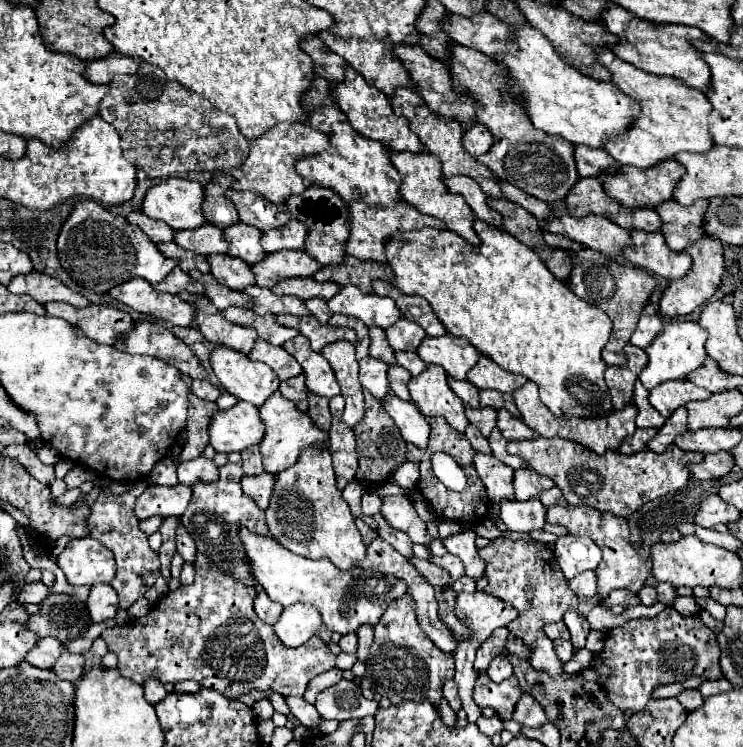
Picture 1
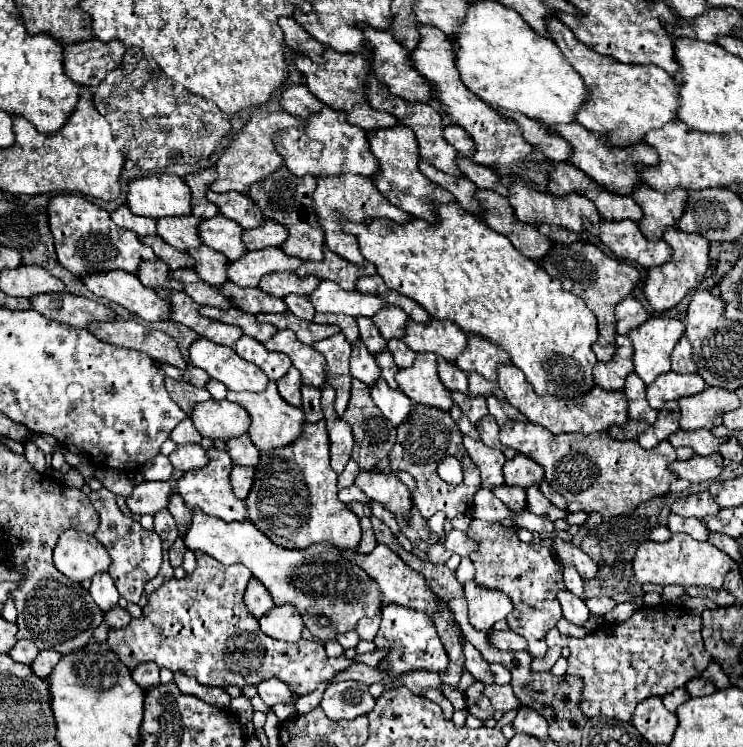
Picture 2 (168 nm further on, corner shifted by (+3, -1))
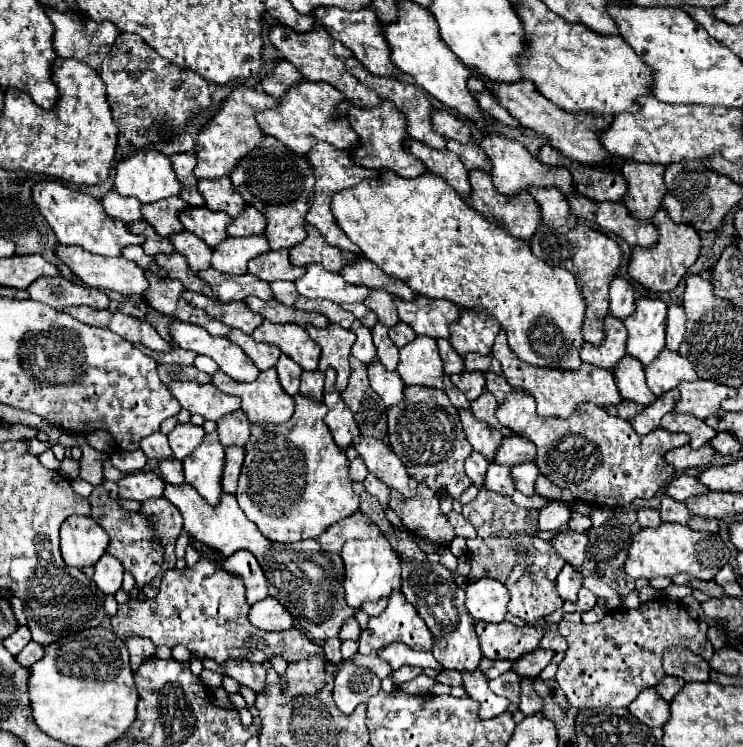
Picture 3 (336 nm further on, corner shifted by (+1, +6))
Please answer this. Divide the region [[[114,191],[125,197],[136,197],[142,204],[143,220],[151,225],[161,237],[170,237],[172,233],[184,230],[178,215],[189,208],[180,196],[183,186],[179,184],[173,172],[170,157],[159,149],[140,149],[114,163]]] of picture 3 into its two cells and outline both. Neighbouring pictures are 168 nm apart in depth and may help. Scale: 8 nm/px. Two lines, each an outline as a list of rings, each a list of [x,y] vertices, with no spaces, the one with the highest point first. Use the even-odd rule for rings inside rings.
[[[140,149],[114,163],[114,191],[125,197],[136,197],[142,205],[154,203],[167,197],[180,196],[183,186],[173,172],[170,157],[159,149]]]
[[[181,196],[167,197],[154,203],[142,205],[143,220],[151,225],[161,237],[170,237],[172,233],[184,230],[178,215],[189,208]]]

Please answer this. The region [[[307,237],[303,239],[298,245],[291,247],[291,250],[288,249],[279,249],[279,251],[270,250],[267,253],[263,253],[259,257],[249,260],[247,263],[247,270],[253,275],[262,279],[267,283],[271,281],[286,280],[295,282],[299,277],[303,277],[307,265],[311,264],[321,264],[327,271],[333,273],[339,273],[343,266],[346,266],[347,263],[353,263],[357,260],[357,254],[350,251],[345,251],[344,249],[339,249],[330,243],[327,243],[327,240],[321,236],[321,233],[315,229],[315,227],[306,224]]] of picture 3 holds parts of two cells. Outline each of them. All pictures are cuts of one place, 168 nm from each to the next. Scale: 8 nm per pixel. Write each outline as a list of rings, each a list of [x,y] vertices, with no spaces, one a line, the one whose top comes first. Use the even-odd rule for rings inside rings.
[[[306,224],[307,237],[298,245],[291,247],[289,261],[297,267],[321,264],[327,271],[339,273],[347,263],[357,260],[357,254],[339,249],[321,236],[315,227]]]
[[[288,249],[270,250],[249,260],[247,270],[267,283],[278,280],[295,282],[306,271],[305,267],[290,263]]]

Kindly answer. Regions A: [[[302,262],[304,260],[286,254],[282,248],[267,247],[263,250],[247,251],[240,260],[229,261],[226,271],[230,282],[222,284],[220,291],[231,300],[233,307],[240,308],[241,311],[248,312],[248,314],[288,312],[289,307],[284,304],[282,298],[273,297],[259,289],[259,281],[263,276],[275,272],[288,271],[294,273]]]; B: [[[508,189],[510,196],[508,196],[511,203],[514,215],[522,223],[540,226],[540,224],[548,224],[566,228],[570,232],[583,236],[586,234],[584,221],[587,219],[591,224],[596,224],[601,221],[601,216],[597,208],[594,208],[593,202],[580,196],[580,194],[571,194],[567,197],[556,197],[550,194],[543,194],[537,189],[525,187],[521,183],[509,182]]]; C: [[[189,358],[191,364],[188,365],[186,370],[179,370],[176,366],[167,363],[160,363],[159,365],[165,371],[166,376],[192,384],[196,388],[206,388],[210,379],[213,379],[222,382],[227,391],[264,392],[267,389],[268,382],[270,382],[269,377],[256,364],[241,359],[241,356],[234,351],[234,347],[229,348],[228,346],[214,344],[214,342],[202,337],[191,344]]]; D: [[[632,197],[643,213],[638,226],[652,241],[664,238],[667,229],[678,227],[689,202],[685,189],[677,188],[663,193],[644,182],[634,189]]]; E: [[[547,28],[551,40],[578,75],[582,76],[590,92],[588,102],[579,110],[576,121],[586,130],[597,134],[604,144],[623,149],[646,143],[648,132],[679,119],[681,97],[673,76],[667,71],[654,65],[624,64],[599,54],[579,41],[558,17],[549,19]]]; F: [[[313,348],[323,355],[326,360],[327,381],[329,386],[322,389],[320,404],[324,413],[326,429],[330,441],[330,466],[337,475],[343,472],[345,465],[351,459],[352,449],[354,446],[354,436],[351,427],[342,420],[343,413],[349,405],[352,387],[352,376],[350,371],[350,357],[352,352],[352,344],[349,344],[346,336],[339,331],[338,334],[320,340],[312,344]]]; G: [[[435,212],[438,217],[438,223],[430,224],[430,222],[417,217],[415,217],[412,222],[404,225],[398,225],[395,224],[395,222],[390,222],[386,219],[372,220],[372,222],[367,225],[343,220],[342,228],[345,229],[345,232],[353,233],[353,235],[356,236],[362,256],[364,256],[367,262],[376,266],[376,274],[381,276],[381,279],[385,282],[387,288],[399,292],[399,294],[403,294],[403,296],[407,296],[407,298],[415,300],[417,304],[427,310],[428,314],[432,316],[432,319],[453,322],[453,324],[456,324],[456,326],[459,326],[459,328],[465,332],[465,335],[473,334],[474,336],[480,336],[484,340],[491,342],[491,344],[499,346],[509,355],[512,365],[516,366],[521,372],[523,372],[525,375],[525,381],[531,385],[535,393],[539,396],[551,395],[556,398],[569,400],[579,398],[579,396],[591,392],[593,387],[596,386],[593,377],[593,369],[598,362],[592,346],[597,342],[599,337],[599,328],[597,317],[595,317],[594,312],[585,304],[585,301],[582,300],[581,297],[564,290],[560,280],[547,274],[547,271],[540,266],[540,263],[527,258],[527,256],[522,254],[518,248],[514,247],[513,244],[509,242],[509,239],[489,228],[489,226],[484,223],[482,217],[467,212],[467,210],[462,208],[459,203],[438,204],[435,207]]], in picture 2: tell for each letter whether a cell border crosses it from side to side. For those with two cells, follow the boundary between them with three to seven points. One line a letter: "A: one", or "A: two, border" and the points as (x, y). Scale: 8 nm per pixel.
A: two, border (230, 281), (242, 286), (257, 287)
B: one
C: two, border (190, 364), (200, 367), (210, 378)
D: one
E: one
F: two, border (330, 384), (335, 393), (333, 401), (334, 412), (341, 417)
G: one

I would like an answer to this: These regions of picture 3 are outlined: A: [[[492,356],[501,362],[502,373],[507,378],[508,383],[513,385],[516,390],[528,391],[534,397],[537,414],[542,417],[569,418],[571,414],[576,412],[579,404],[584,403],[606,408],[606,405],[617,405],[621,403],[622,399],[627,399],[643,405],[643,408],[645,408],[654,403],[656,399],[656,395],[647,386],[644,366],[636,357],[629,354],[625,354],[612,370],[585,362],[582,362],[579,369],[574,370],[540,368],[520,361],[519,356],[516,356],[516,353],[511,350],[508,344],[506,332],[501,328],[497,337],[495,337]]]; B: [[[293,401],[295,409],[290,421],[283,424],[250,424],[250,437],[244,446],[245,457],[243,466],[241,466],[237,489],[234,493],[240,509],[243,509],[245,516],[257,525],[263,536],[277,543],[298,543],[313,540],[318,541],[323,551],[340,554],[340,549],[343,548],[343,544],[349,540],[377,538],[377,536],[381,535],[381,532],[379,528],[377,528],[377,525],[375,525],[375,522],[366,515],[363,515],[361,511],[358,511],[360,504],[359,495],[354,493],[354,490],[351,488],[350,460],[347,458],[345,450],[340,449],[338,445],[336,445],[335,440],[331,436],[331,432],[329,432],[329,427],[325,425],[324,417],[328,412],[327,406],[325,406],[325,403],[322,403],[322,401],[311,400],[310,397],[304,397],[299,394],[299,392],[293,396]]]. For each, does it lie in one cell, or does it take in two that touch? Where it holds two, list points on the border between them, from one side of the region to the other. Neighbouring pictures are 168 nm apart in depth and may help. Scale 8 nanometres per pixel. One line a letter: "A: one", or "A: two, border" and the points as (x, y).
A: two, border (612, 370), (614, 384), (622, 398)
B: two, border (358, 511), (331, 524), (318, 537), (318, 540)

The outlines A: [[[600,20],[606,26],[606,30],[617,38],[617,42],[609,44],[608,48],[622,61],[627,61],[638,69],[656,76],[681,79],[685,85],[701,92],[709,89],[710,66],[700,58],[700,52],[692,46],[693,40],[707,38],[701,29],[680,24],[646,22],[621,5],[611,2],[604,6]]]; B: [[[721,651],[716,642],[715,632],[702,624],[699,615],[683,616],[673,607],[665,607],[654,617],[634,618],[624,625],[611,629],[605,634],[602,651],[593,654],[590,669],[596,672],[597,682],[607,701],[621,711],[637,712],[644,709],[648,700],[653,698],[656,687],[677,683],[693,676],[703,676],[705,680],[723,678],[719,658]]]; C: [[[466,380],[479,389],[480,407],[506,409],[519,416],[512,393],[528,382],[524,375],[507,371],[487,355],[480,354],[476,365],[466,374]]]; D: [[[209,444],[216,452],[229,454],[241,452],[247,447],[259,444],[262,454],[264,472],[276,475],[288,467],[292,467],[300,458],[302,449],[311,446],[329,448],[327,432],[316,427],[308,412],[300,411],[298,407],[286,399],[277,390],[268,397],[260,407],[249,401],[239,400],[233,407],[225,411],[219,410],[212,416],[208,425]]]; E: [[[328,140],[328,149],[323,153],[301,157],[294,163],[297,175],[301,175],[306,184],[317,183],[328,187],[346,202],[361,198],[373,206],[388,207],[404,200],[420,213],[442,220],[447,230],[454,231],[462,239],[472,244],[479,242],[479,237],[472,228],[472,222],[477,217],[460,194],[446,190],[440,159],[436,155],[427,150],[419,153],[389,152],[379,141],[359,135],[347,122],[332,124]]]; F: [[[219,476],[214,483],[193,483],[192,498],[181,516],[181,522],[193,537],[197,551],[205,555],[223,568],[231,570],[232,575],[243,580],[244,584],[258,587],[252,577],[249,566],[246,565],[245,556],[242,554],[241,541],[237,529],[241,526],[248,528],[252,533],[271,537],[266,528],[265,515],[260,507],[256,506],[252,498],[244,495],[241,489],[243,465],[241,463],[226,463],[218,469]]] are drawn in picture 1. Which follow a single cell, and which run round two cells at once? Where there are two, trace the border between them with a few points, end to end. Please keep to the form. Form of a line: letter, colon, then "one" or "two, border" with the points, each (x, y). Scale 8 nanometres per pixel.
A: one
B: one
C: two, border (479, 390), (491, 388), (511, 394)
D: two, border (257, 407), (257, 413), (264, 428), (259, 443)
E: two, border (390, 152), (389, 161), (400, 177), (397, 190), (401, 199)
F: one

